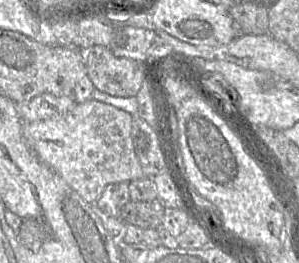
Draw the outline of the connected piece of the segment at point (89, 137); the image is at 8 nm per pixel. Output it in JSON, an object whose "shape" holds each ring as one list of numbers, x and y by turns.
{"shape":[[94,99,76,103,58,118,24,122,24,137,38,157,88,203,95,203,108,184,145,177,132,142,132,115]]}

